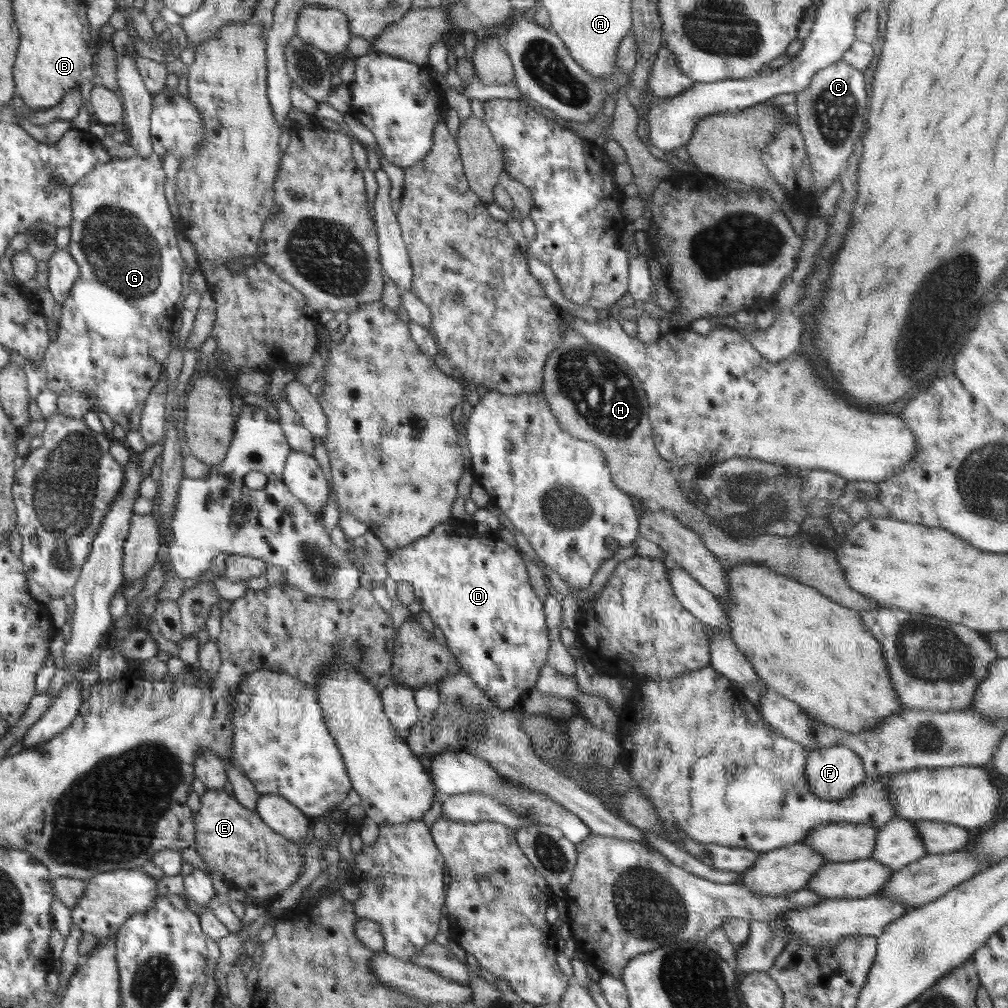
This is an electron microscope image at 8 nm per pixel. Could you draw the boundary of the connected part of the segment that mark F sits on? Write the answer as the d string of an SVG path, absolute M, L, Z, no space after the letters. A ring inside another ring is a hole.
M835 744L832 748L816 748L807 756L805 775L810 792L824 800L844 799L867 777L862 759L844 744Z

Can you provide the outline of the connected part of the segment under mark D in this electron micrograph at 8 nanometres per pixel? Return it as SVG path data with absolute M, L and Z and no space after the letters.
M448 520L434 528L432 534L401 550L388 552L385 567L394 582L410 582L418 608L428 612L434 626L442 630L446 645L457 657L461 669L469 674L496 707L514 707L522 696L536 688L549 649L544 608L530 586L522 558L507 542L478 536L468 538L458 526L454 526L454 522Z

